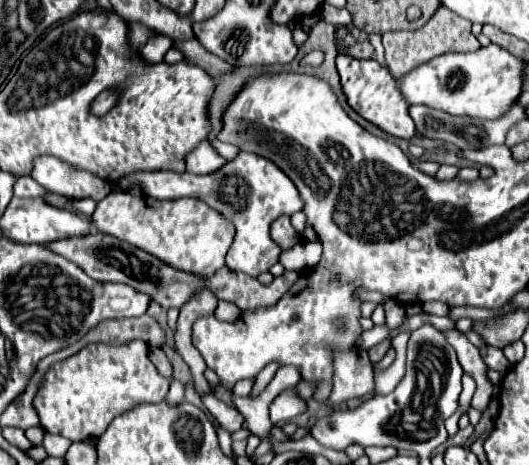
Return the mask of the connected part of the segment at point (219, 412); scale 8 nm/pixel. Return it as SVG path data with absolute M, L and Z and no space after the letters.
M206 394L206 396L202 398L202 402L204 402L204 406L210 410L210 414L216 418L216 422L218 422L224 430L236 432L236 430L242 428L244 418L242 418L242 414L240 414L236 408L232 408L232 406L228 406L228 404L224 404L224 402L220 402L218 398L214 398L214 394Z

